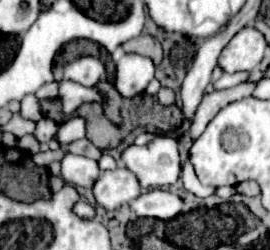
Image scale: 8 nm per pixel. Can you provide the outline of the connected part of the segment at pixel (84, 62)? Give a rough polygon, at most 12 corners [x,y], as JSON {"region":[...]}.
{"region":[[81,56],[65,66],[65,78],[95,86],[105,76],[99,58]]}

